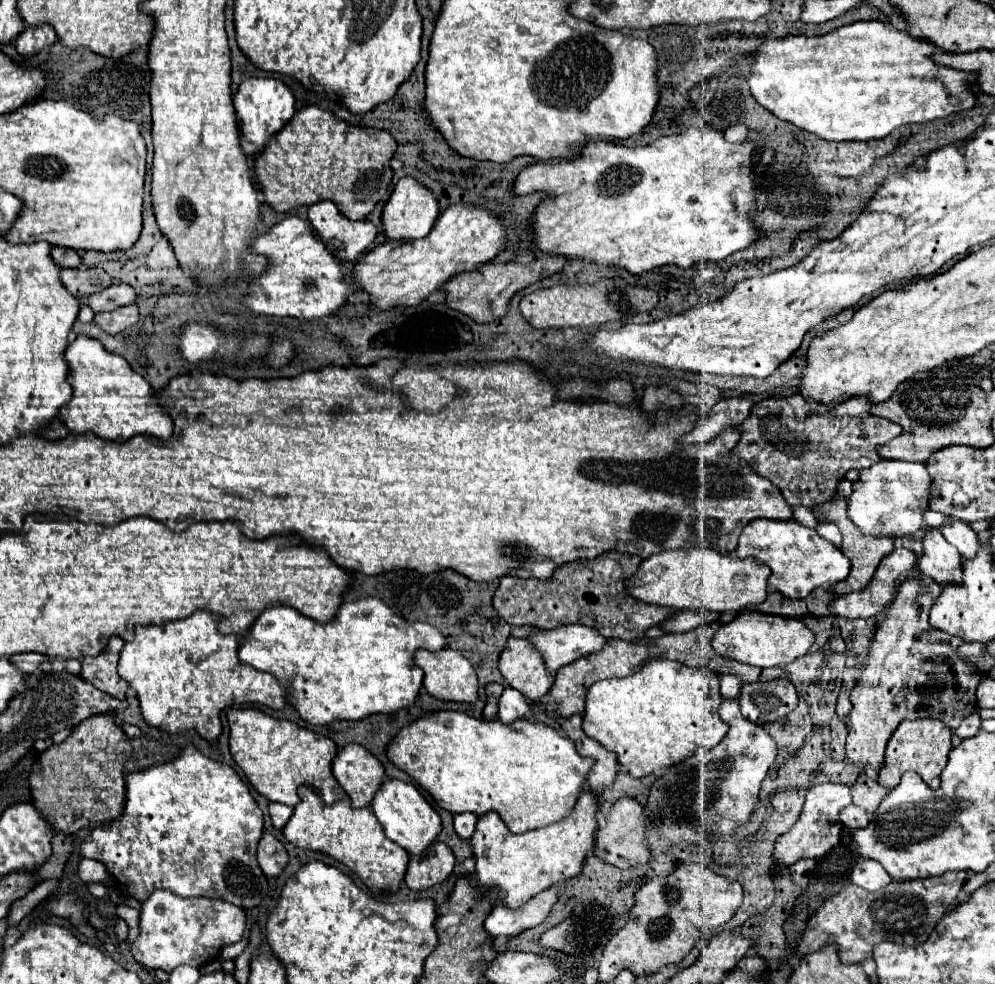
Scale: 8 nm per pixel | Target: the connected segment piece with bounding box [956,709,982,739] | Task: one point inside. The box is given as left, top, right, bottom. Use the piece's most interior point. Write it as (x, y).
(970, 726)

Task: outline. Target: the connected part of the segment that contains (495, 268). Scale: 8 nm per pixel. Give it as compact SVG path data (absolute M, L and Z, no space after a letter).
M544 255L544 257L532 259L526 265L520 265L520 263L518 265L516 263L500 263L500 265L486 263L486 265L478 267L470 273L460 273L460 275L448 279L440 287L440 291L444 291L446 305L450 309L456 309L456 311L472 317L476 323L492 323L492 321L496 321L508 313L508 303L510 303L514 293L526 289L532 283L538 283L544 277L558 273L566 265L566 261L568 261L566 257Z

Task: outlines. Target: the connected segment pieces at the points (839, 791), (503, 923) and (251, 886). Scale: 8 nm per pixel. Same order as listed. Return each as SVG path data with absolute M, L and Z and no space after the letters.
M822 783L822 785L812 787L806 795L806 803L804 803L802 813L800 813L798 821L794 823L794 827L776 839L774 853L772 853L774 861L782 867L790 867L798 859L820 859L820 857L824 857L840 841L842 823L840 823L838 815L850 803L852 803L852 795L850 795L848 785Z
M552 885L518 909L508 909L506 905L498 903L488 915L484 927L492 937L520 935L522 931L540 925L548 917L556 899L558 899L558 885Z
M188 745L176 761L154 765L140 773L126 775L126 807L120 821L96 827L82 843L82 855L102 861L117 883L122 897L146 901L156 889L178 891L180 897L214 897L242 909L254 909L268 893L268 879L256 861L256 847L262 837L262 811L242 783L238 773L218 761L204 757Z

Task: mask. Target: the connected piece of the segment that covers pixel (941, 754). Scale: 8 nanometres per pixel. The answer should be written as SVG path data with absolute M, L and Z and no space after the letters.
M906 719L906 721L902 721L886 745L884 765L878 773L878 783L882 787L892 789L900 783L900 777L904 771L916 771L932 789L940 787L940 773L946 767L948 753L952 749L950 737L952 737L952 731L940 719L914 719L914 721Z

